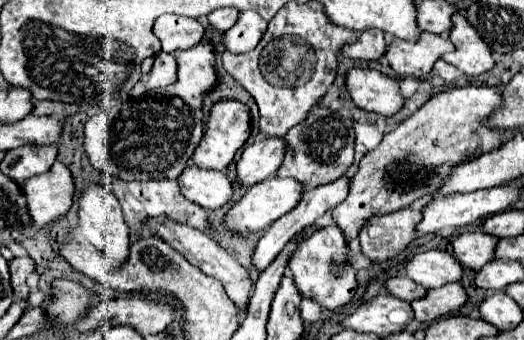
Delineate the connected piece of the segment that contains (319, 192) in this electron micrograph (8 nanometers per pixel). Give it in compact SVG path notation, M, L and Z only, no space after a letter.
M344 175L344 177L336 179L334 183L326 183L324 187L314 187L314 189L304 191L302 201L298 203L298 207L294 207L294 209L292 209L290 213L286 213L284 217L276 219L276 223L272 223L272 225L264 231L264 235L262 235L262 239L258 241L258 247L256 247L256 251L254 251L254 265L256 265L256 269L258 269L260 273L264 271L264 267L268 267L268 265L274 261L274 257L284 249L284 245L286 245L294 235L298 235L298 233L304 231L306 227L314 225L320 217L324 217L328 211L332 211L332 207L336 207L338 203L344 201L344 197L348 195L348 179L350 179L350 177Z

